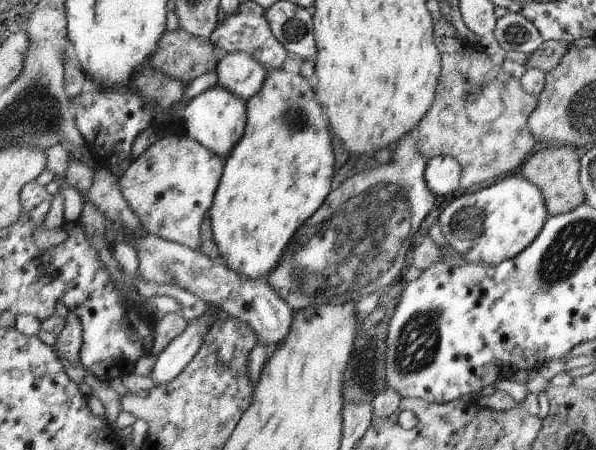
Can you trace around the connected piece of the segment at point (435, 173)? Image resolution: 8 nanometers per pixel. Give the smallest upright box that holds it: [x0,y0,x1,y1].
[424,155,461,196]

